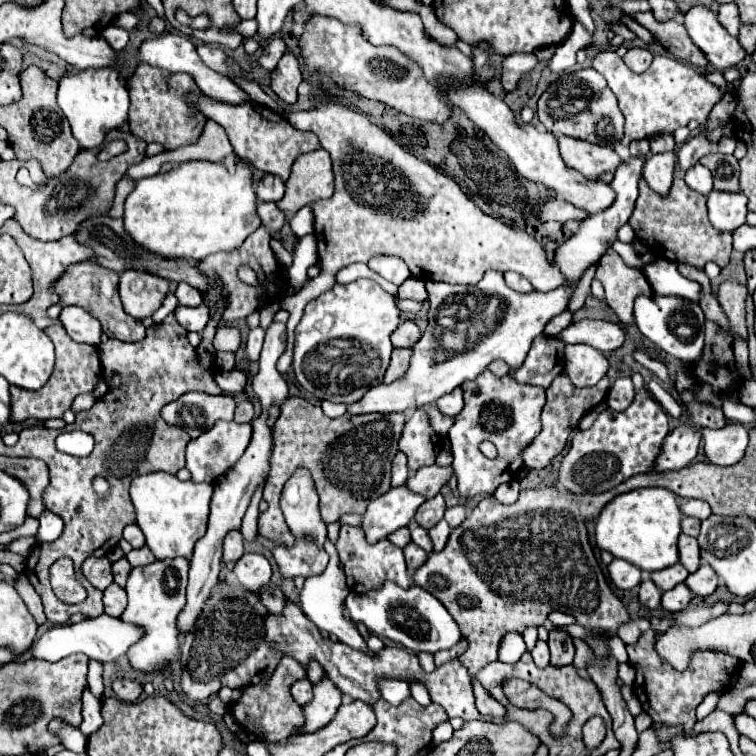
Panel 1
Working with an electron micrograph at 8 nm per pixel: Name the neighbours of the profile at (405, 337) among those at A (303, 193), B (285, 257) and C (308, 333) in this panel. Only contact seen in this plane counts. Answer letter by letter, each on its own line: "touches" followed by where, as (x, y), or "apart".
A: apart
B: apart
C: touches (391, 332)

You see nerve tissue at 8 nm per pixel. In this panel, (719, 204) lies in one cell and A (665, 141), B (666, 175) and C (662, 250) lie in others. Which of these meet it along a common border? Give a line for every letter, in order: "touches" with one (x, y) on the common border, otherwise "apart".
A: apart
B: apart
C: touches (711, 222)

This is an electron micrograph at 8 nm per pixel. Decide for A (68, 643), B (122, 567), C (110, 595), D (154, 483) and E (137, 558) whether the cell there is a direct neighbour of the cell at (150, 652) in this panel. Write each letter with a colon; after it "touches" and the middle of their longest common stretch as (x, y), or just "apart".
A: touches (136, 641)
B: touches (127, 576)
C: touches (126, 601)
D: touches (174, 557)
E: touches (145, 565)

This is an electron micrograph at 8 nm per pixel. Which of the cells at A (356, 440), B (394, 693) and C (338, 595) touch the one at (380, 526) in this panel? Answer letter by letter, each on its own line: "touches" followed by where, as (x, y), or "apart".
A: touches (375, 498)
B: apart
C: apart

